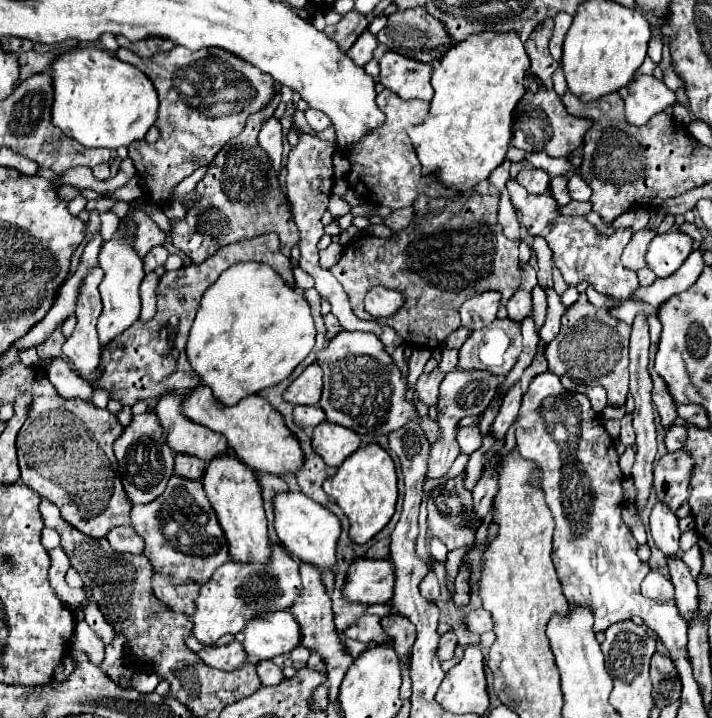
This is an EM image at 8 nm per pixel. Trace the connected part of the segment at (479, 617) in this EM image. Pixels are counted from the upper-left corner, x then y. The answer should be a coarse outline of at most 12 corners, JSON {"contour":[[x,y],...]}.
{"contour":[[485,609],[469,611],[463,625],[469,633],[485,633],[493,627]]}

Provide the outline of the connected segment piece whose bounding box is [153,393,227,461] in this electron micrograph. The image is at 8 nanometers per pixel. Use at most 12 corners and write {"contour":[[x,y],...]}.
{"contour":[[163,393],[153,407],[175,453],[205,461],[225,437],[187,421],[185,395]]}

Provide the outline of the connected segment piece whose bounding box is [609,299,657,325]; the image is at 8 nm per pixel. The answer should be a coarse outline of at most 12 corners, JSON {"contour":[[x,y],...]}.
{"contour":[[629,299],[609,311],[612,316],[632,325],[639,312],[646,316],[657,309],[643,301]]}

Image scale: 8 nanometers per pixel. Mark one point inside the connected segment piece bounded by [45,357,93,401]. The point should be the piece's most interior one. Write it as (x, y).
(63, 377)

